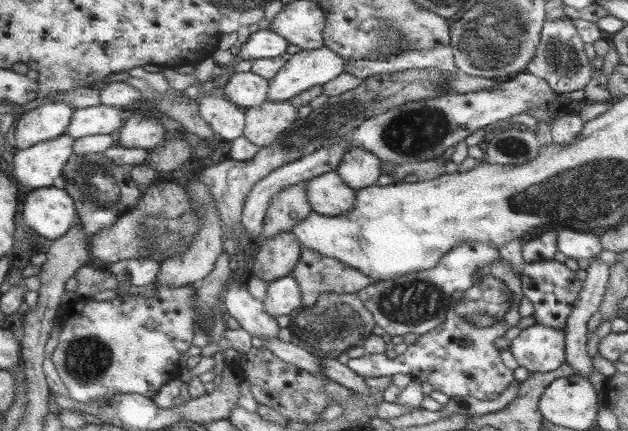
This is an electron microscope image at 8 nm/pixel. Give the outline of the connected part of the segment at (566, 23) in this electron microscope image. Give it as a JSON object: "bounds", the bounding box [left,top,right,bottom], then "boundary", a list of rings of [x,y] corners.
{"bounds":[527,16,592,95],"boundary":[[[568,16],[548,21],[544,25],[543,41],[540,42],[538,52],[528,65],[527,71],[546,79],[552,90],[561,95],[583,90],[588,85],[588,80],[592,76],[592,68],[584,54],[584,41],[579,34],[578,27]]]}

